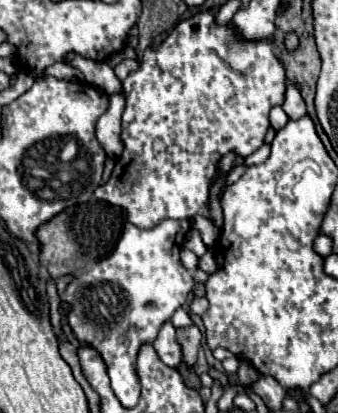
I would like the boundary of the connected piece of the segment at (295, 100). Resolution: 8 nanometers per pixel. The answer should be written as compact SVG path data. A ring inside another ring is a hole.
M290 81L286 83L286 95L284 95L282 109L288 113L290 119L300 119L306 113L306 103L300 95L300 89L296 85L292 85Z

